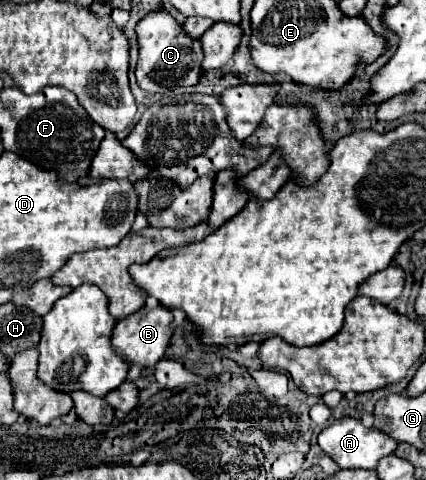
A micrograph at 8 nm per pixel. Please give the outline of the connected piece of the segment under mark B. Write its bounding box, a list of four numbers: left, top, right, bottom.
[111,306,173,368]

